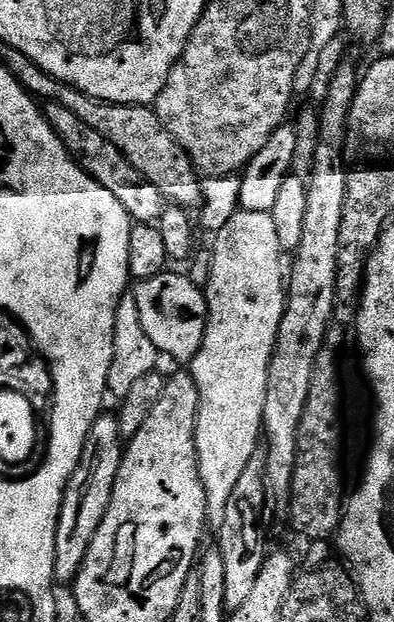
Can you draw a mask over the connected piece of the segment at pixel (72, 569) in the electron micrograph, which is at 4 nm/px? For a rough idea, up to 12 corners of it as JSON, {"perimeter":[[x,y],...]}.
{"perimeter":[[116,414],[91,425],[55,533],[72,584],[111,505],[123,440]]}

